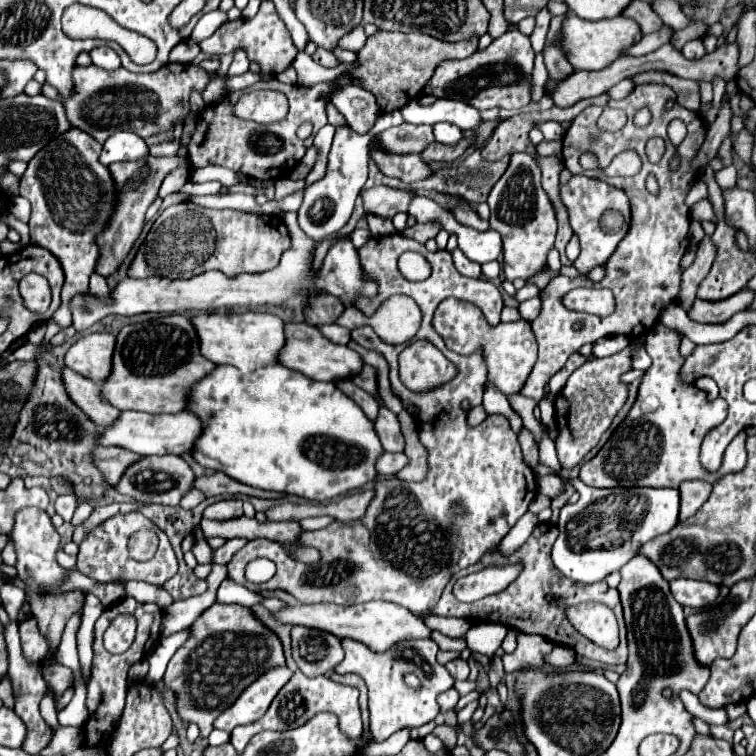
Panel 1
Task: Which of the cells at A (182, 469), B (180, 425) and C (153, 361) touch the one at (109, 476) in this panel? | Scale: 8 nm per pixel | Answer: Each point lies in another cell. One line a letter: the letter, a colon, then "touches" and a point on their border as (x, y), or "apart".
A: touches (125, 470)
B: touches (120, 447)
C: apart

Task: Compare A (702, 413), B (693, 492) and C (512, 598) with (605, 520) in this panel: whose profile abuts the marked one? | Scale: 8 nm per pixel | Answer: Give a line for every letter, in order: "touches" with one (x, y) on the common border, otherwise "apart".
A: touches (625, 486)
B: touches (679, 504)
C: touches (560, 570)

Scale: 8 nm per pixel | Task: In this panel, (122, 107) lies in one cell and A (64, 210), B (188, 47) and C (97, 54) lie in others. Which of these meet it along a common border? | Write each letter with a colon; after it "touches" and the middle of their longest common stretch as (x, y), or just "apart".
A: touches (88, 133)
B: touches (180, 62)
C: touches (105, 69)

